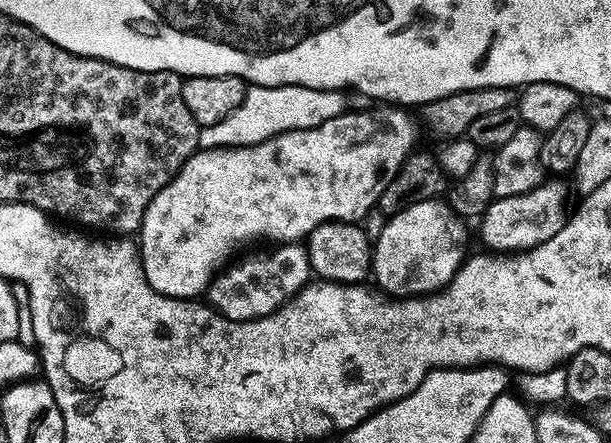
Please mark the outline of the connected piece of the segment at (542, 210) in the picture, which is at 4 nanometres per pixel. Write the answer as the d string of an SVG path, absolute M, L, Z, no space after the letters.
M546 178L526 194L493 199L481 216L480 234L483 242L494 252L524 251L541 245L562 230L570 215L570 190L562 178Z

